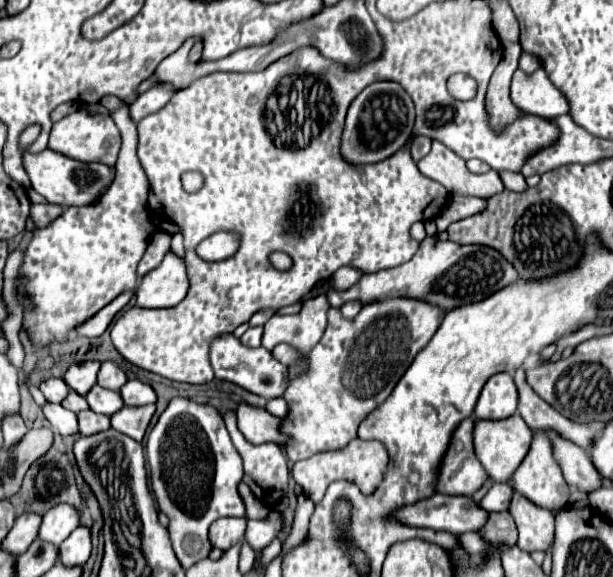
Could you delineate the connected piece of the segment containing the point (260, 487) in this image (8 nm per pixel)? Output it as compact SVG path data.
M228 411L224 415L224 421L226 421L228 433L232 437L232 443L234 443L234 447L238 449L238 453L240 453L240 457L244 461L244 477L242 477L242 481L252 489L252 493L256 495L256 499L260 499L264 505L268 505L268 507L278 505L286 497L286 493L288 493L288 477L290 477L288 465L286 465L286 455L282 451L282 447L276 445L276 443L262 443L262 445L250 443L238 431L236 411Z

